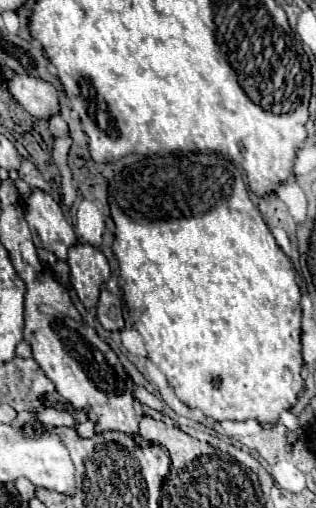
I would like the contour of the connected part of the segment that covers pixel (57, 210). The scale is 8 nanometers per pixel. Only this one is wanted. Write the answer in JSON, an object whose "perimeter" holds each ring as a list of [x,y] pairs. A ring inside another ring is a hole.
{"perimeter":[[[33,189],[25,203],[25,219],[29,223],[33,243],[55,253],[57,259],[67,261],[67,251],[77,243],[77,237],[73,227],[65,221],[59,203],[39,189]]]}

